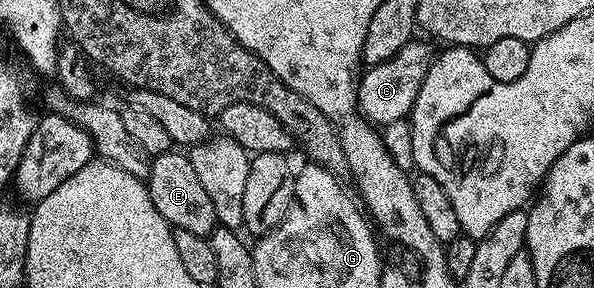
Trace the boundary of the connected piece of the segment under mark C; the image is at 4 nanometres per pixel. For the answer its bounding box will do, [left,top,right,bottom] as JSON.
[356,40,432,128]

